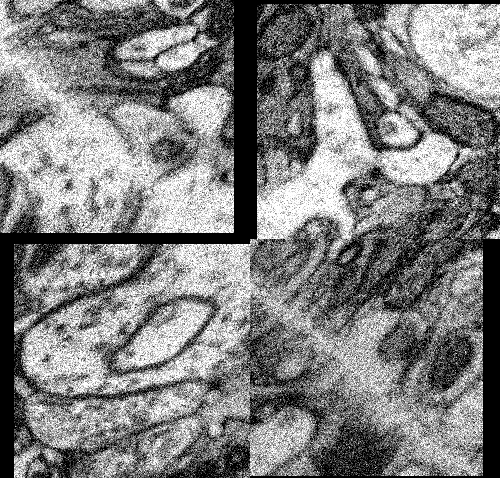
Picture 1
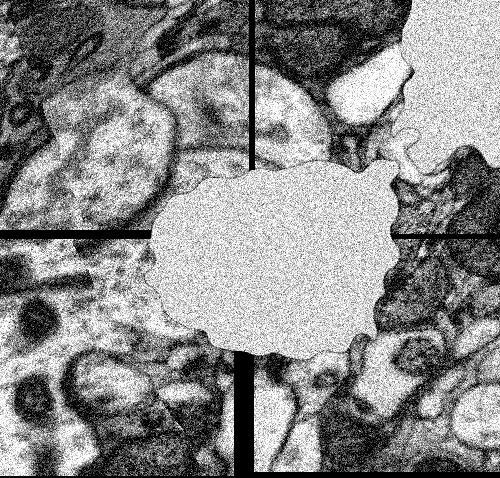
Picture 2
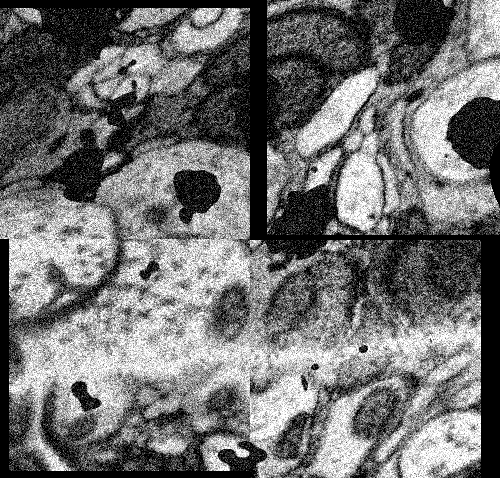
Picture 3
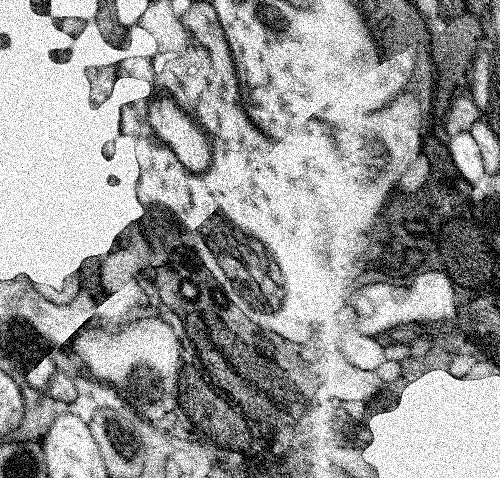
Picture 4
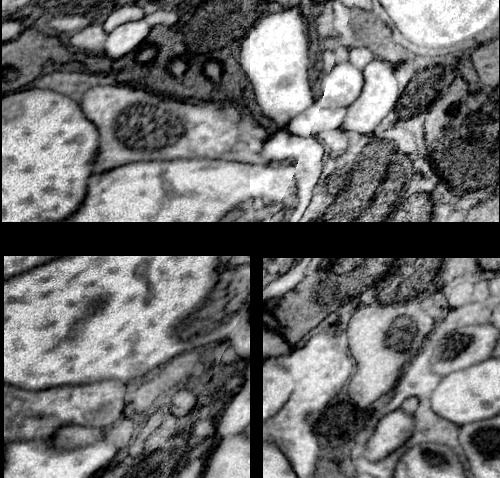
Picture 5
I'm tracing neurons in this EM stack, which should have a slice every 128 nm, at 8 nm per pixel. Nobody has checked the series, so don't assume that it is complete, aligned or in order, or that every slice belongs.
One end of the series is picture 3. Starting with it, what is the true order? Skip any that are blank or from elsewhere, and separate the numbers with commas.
3, 2, 5, 4, 1

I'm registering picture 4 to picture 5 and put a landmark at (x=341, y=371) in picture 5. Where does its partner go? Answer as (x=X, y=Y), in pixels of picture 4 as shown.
(x=109, y=327)

